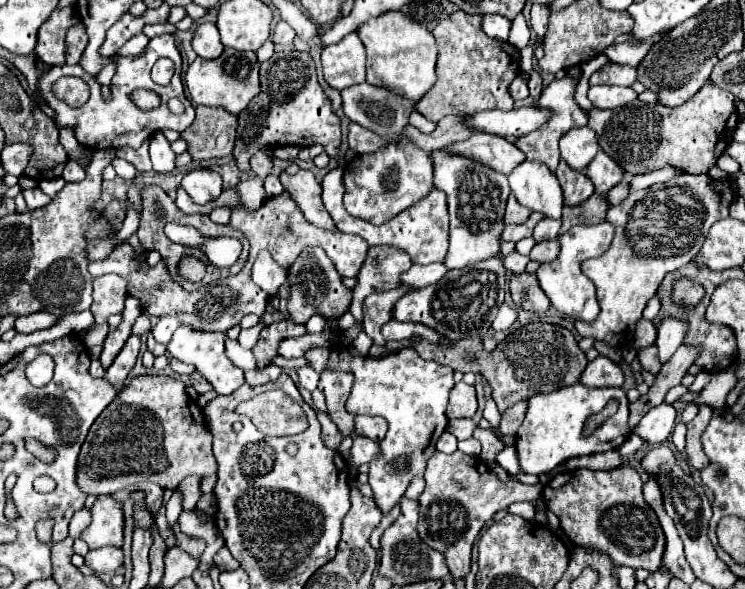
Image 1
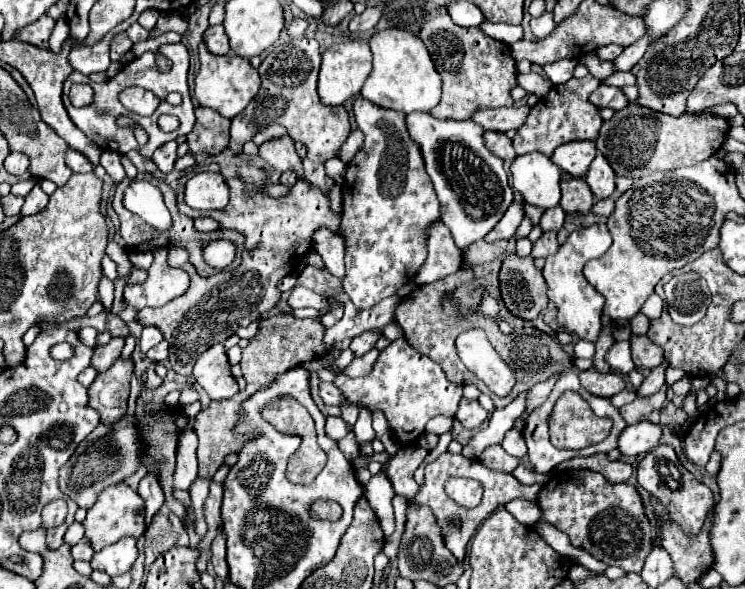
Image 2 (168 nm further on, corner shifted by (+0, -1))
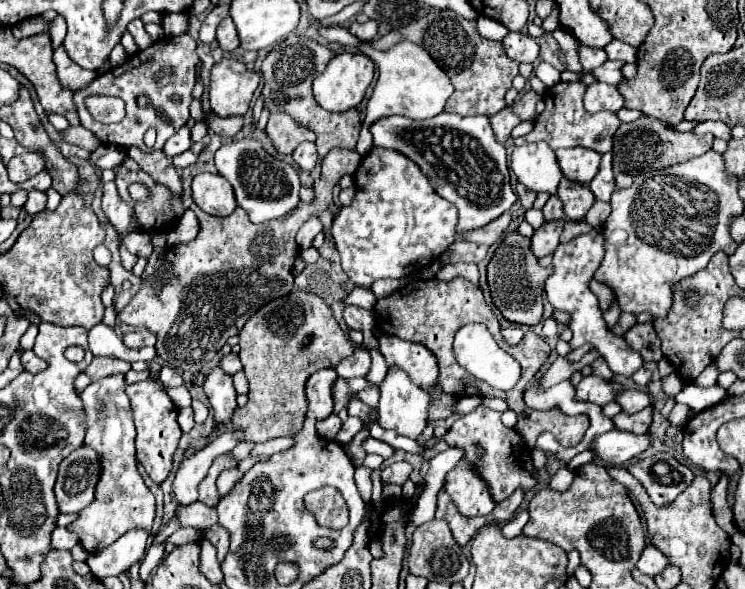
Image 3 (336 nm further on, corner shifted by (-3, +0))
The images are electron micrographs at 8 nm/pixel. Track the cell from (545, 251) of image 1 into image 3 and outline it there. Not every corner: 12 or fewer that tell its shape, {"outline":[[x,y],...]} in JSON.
{"outline":[[566,219],[544,221],[532,235],[532,251],[544,257],[560,245]]}

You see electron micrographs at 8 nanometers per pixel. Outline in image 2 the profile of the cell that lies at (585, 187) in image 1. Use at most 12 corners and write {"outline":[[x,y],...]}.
{"outline":[[561,176],[561,208],[587,214],[593,192],[583,178]]}

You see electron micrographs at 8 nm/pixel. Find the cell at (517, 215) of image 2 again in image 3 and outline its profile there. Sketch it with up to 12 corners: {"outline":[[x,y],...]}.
{"outline":[[504,213],[480,229],[462,231],[462,239],[492,245],[502,237],[510,219]]}

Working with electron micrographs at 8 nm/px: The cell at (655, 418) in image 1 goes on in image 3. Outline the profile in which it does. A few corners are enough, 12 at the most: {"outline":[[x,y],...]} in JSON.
{"outline":[[612,429],[594,437],[590,451],[608,465],[624,465],[650,439]]}

